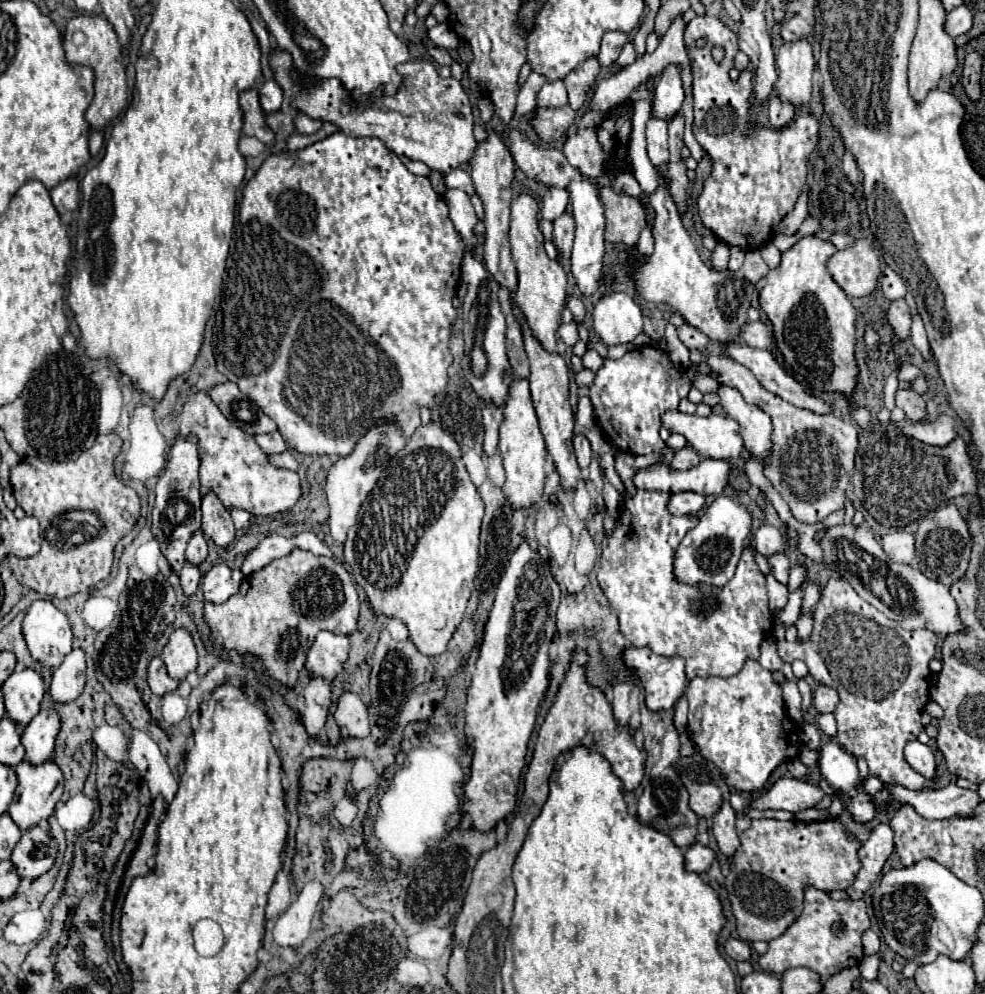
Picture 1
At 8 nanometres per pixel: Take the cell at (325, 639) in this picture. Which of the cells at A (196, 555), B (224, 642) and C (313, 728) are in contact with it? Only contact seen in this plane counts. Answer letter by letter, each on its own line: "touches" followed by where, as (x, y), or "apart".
A: apart
B: touches (314, 641)
C: touches (322, 678)

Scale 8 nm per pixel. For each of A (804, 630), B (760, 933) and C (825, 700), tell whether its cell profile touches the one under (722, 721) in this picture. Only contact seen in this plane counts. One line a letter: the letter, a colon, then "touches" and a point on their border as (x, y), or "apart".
A: apart
B: apart
C: apart

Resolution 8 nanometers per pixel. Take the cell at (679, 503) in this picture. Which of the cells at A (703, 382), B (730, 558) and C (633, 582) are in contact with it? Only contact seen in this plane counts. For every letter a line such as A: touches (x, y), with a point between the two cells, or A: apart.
A: apart
B: touches (702, 509)
C: touches (675, 514)

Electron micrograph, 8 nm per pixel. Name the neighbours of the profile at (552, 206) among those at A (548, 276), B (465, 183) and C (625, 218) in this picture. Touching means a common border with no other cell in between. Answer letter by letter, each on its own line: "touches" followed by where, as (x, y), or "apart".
A: touches (539, 209)
B: apart
C: apart

